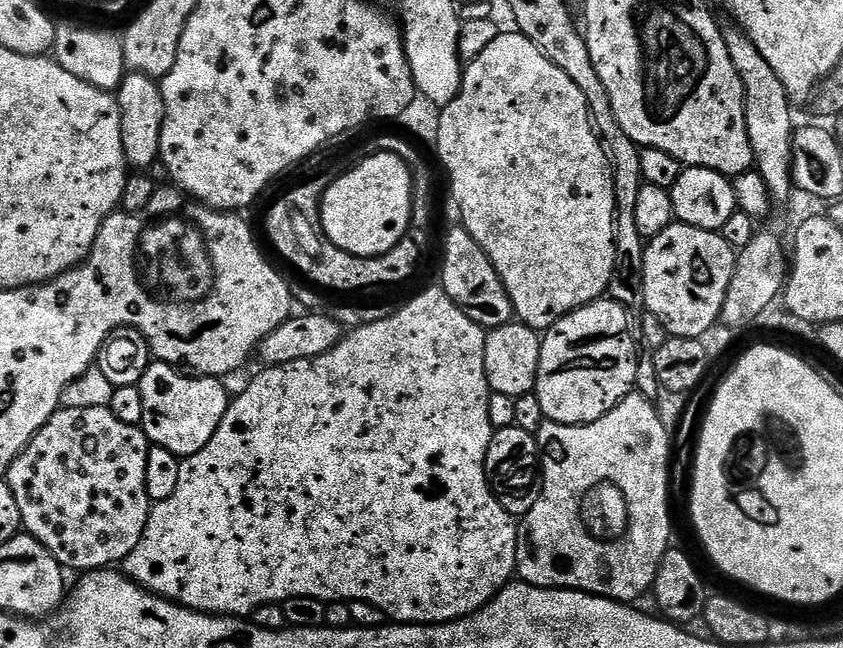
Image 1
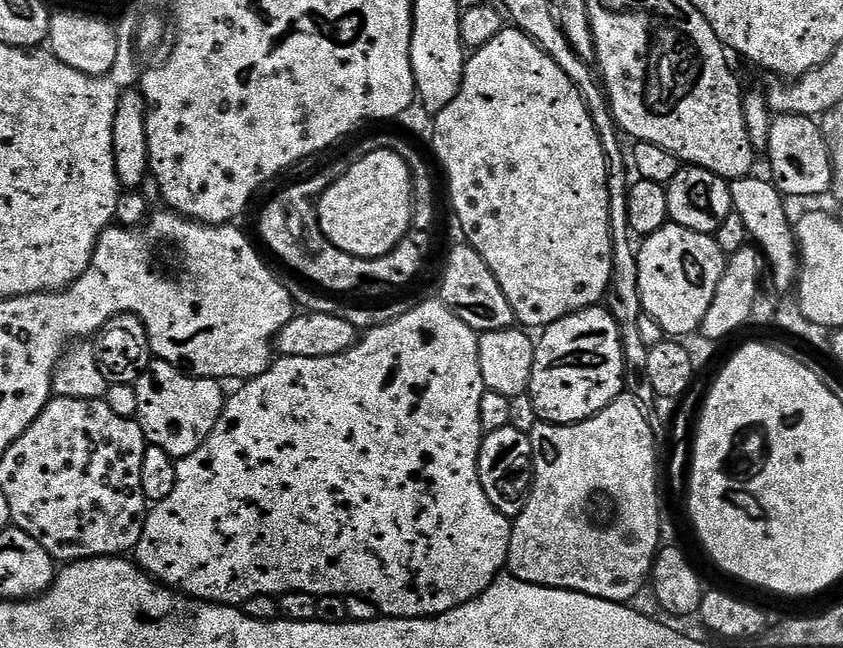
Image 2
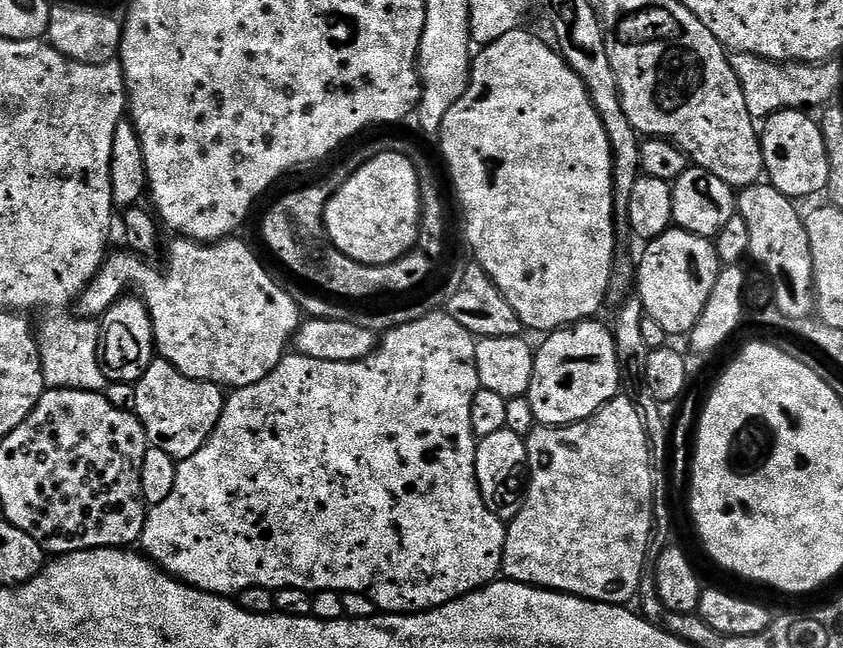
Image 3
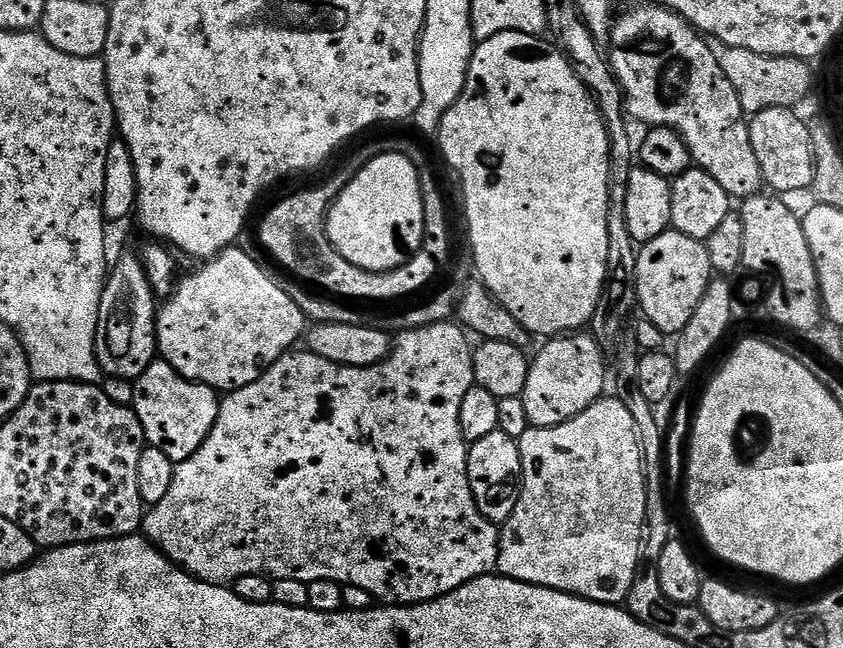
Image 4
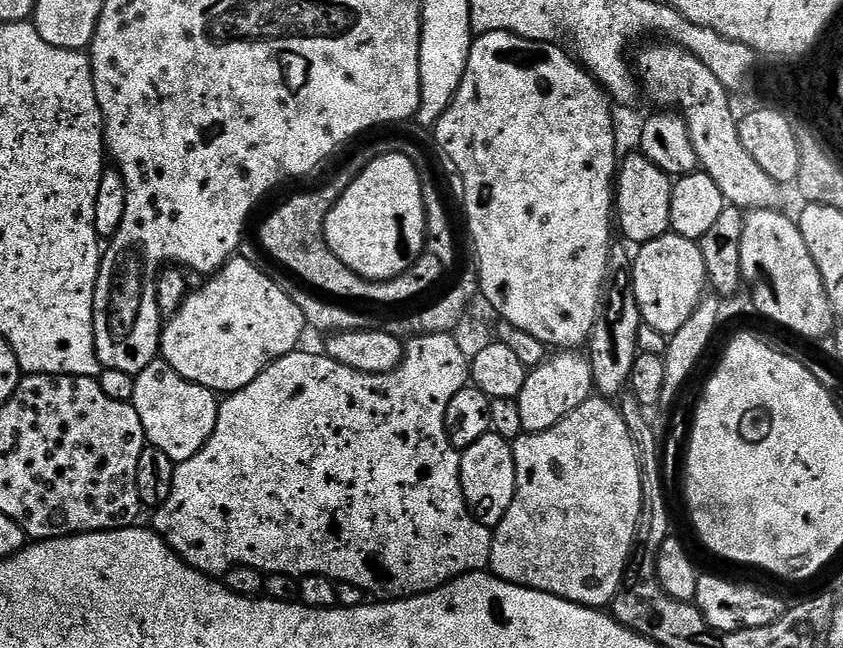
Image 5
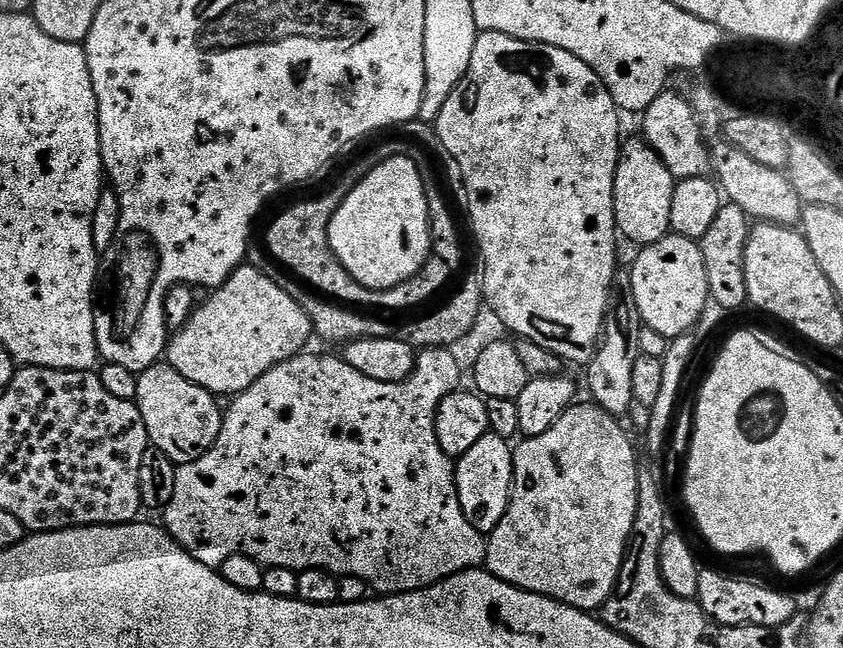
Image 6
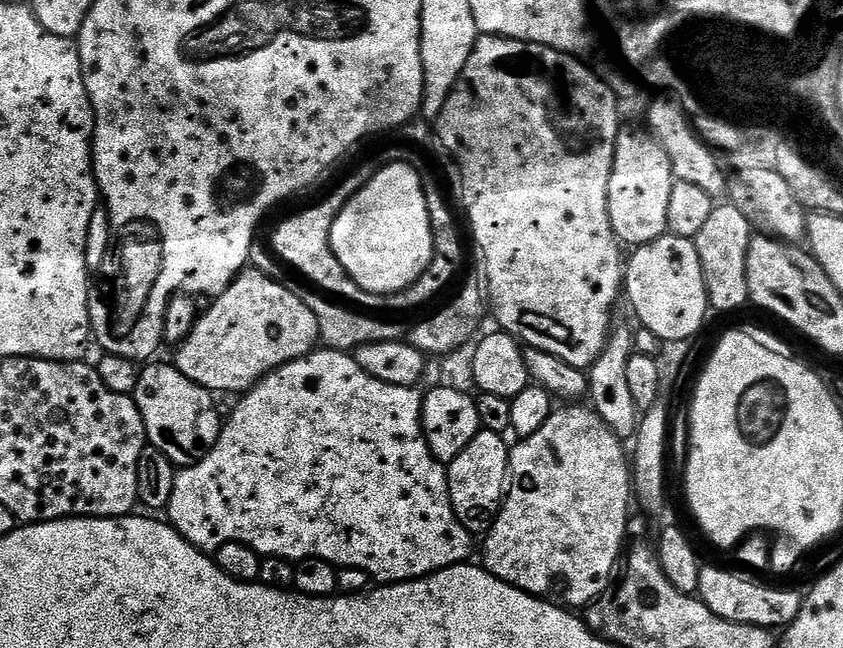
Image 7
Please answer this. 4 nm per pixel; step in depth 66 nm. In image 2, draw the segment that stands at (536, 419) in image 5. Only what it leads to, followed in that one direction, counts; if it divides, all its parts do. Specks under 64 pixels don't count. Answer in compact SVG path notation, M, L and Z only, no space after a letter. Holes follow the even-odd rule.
M593 306L563 316L539 336L527 394L543 423L576 424L588 420L625 391L623 340L618 322L607 307Z

